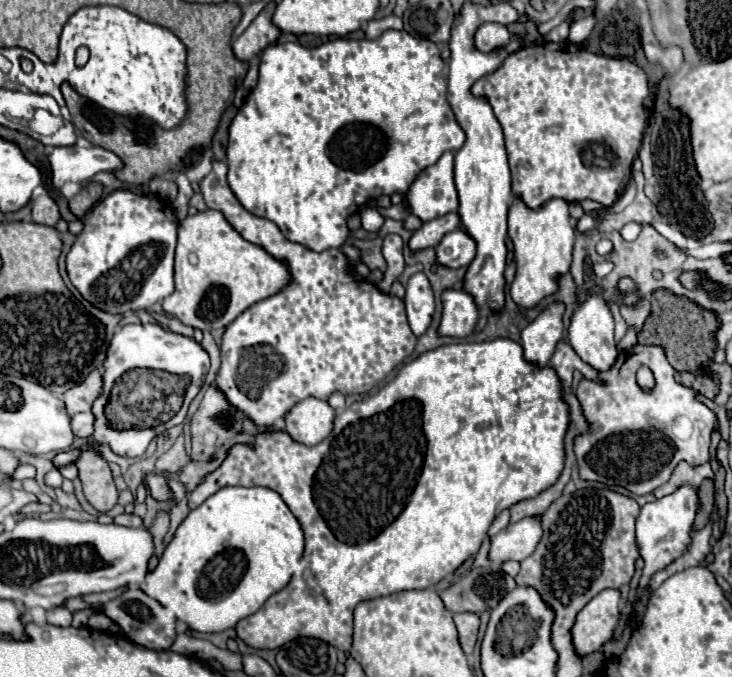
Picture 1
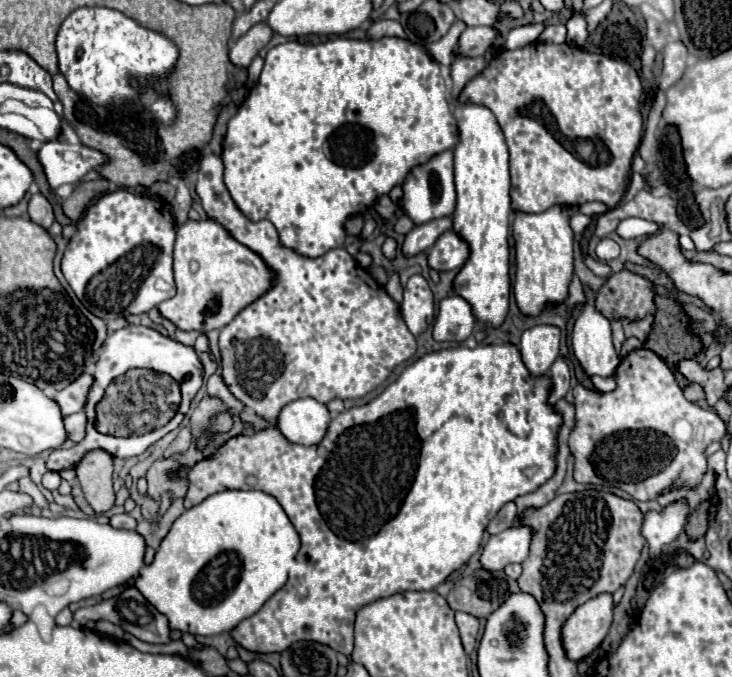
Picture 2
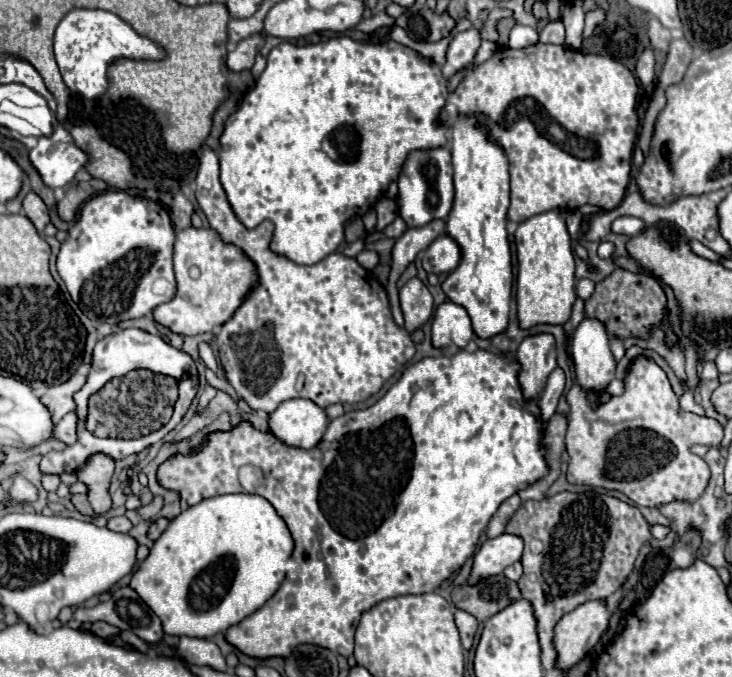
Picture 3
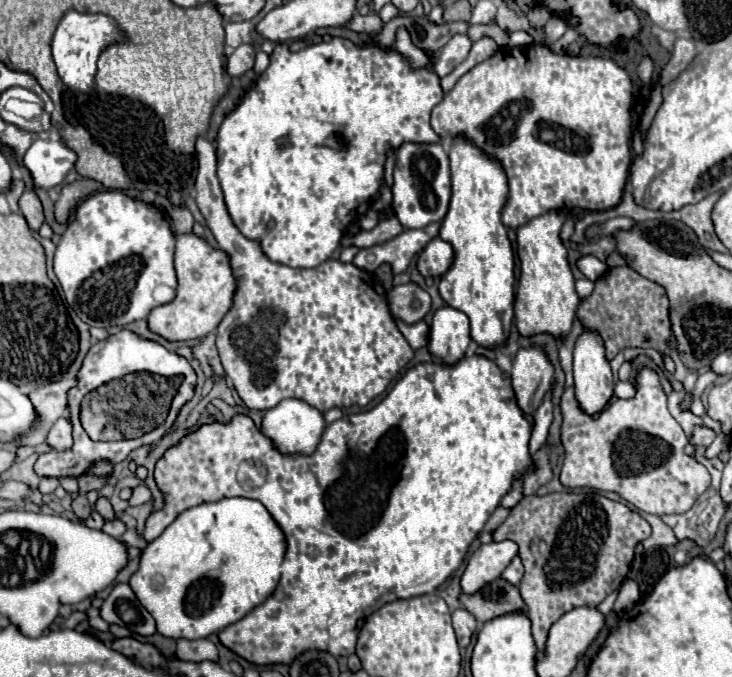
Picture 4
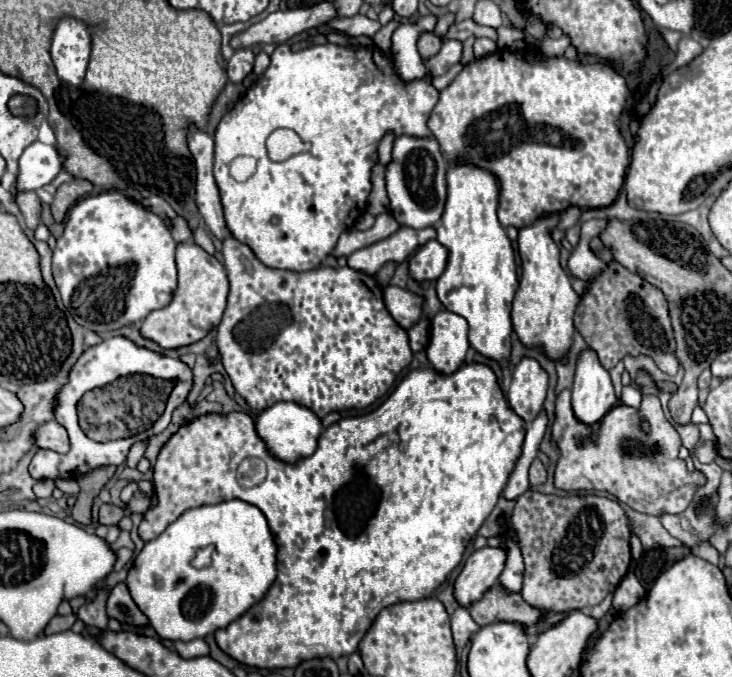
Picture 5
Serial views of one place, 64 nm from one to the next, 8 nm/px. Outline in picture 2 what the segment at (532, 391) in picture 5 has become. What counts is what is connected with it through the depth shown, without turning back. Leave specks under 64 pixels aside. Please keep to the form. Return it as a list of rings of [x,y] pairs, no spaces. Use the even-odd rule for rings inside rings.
[[[534,326],[522,334],[520,354],[530,376],[546,376],[558,356],[560,330],[554,326]]]

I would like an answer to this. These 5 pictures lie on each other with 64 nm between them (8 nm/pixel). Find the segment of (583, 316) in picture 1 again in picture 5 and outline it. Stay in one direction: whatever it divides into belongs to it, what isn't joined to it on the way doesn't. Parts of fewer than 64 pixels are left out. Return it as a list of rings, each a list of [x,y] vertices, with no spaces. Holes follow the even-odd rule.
[[[592,350],[582,352],[576,364],[576,376],[572,388],[572,410],[576,420],[592,428],[614,406],[616,406],[616,396],[608,372],[600,366]]]

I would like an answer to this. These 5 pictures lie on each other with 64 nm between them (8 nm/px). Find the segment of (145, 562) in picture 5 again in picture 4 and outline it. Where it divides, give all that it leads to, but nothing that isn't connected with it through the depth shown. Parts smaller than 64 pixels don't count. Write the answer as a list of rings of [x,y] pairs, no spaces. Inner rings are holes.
[[[224,498],[220,502],[204,502],[200,506],[194,506],[194,508],[188,508],[184,510],[156,540],[152,540],[144,550],[142,550],[142,556],[140,556],[140,566],[138,570],[130,576],[130,588],[134,590],[136,598],[140,600],[140,604],[144,604],[144,608],[152,614],[152,618],[156,620],[156,630],[166,636],[166,638],[186,638],[186,640],[194,640],[194,638],[208,638],[210,634],[216,634],[220,632],[222,628],[238,622],[240,618],[244,618],[254,606],[262,604],[270,594],[272,590],[276,588],[278,580],[280,580],[280,564],[282,564],[282,558],[284,558],[284,552],[286,552],[286,542],[284,542],[284,534],[282,530],[278,528],[278,524],[272,520],[272,516],[268,514],[268,510],[258,502],[258,500],[250,500],[250,498]]]

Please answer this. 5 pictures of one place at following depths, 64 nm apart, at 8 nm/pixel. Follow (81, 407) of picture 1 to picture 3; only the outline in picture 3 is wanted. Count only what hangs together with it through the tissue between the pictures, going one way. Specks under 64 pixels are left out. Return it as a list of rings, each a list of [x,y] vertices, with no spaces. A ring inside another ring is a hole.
[[[76,372],[70,376],[70,380],[66,380],[60,386],[50,386],[46,390],[44,396],[40,396],[40,402],[52,412],[52,422],[56,424],[64,414],[72,412],[76,408],[72,394],[78,392],[82,388],[82,384],[86,382],[84,372]]]

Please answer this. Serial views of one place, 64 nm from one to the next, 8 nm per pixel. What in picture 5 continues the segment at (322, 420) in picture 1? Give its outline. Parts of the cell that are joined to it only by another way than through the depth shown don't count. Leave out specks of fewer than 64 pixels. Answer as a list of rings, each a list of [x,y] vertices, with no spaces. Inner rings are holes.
[[[278,402],[278,404],[266,408],[256,418],[256,432],[264,440],[268,452],[272,452],[272,456],[276,456],[278,460],[284,460],[288,464],[296,464],[298,460],[302,460],[304,456],[310,456],[316,450],[318,436],[322,432],[322,424],[320,424],[320,418],[312,410],[308,410],[296,402]]]

